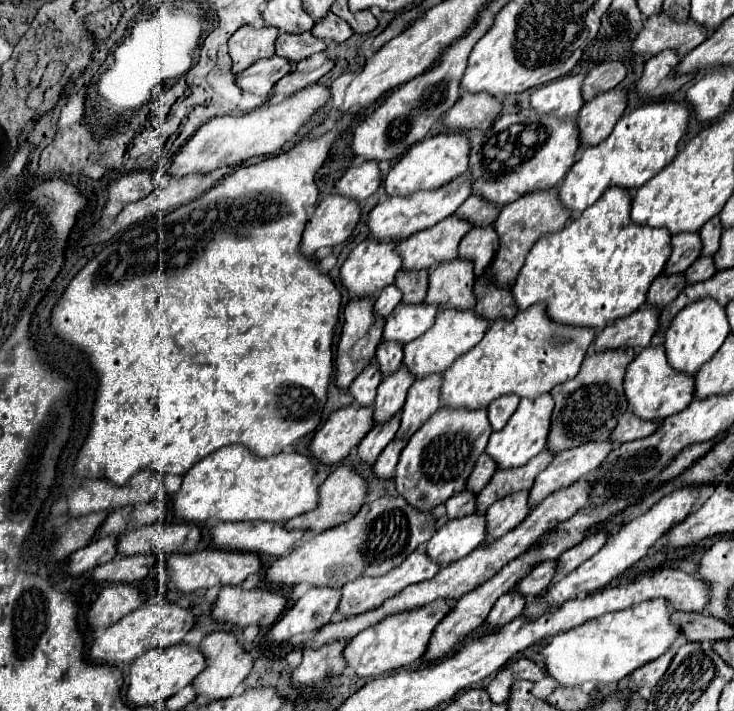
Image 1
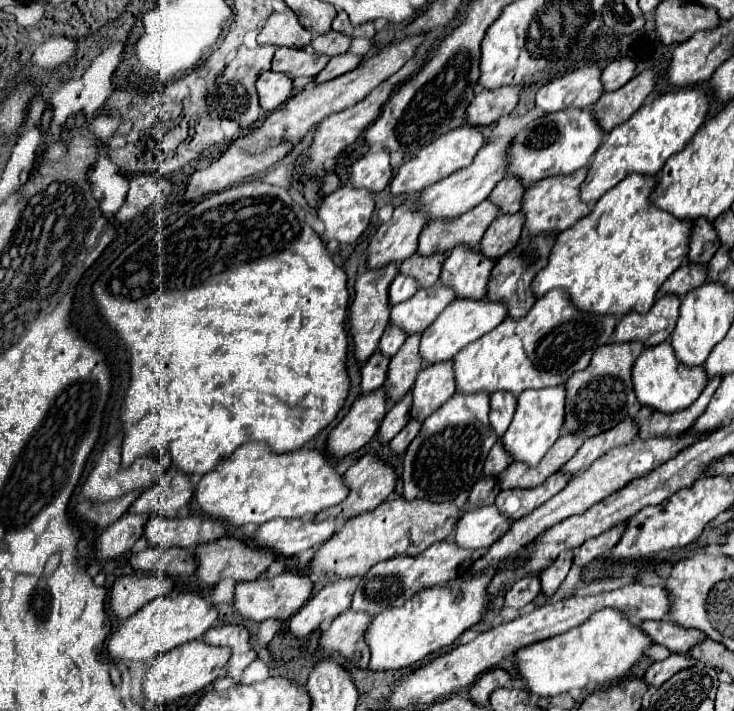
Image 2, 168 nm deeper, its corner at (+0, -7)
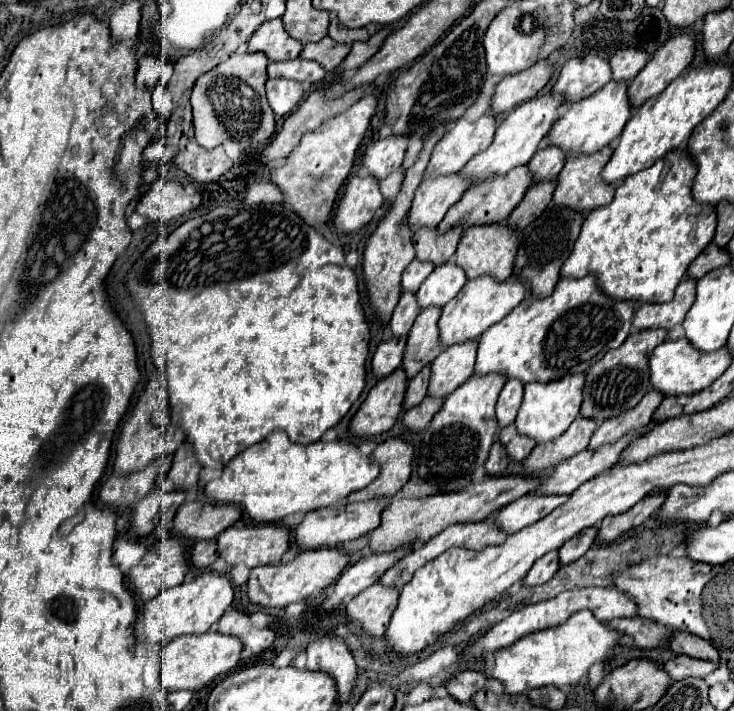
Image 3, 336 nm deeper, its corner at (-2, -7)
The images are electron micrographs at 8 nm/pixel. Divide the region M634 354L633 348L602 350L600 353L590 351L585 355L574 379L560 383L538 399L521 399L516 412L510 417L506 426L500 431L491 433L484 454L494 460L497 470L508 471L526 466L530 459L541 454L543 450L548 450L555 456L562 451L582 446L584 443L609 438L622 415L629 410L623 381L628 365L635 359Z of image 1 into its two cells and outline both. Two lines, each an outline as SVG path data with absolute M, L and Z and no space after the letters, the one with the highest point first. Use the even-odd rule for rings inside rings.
M633 348L602 350L600 353L590 351L574 379L560 383L550 391L554 410L545 450L555 456L584 443L609 438L622 415L629 410L623 381L628 365L635 359L634 354Z
M550 392L541 395L538 399L521 399L516 412L510 417L506 426L500 431L492 432L486 445L484 454L494 460L497 470L508 471L526 466L530 459L545 450L552 410L554 410L554 400Z

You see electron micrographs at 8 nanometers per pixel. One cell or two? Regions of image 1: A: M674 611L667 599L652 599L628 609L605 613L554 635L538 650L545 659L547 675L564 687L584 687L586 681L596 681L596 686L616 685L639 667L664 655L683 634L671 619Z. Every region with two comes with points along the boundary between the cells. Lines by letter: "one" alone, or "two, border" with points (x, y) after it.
A: one

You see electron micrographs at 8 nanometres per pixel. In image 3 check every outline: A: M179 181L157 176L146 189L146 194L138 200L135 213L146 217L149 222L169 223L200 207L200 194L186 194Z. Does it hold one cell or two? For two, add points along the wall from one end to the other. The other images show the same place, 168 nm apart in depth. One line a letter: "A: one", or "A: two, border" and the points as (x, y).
A: one

